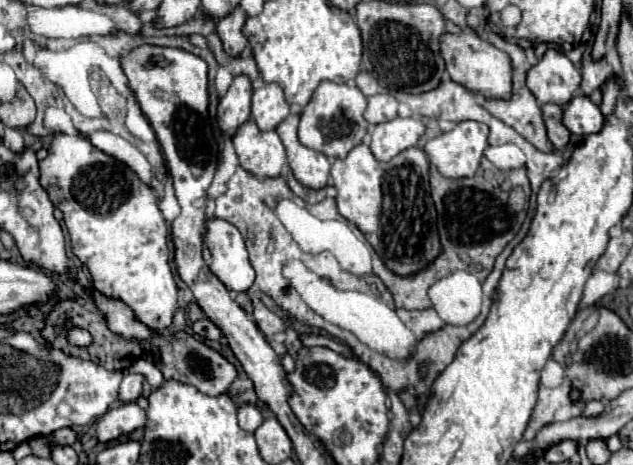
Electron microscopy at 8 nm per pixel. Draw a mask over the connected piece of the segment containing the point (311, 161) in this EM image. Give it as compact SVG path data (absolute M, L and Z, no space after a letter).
M288 115L278 127L276 133L282 137L288 165L294 177L308 189L322 189L328 185L330 175L330 159L324 153L308 149L300 145L296 129L298 129L298 115Z

